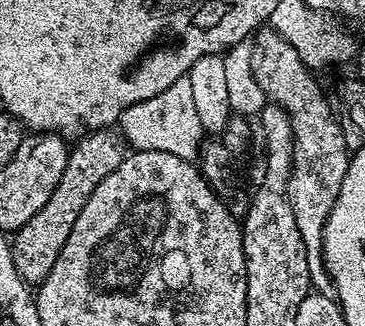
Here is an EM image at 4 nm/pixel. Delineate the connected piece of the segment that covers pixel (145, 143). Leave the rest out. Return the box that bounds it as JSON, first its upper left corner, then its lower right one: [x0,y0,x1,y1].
[118,76,206,161]

